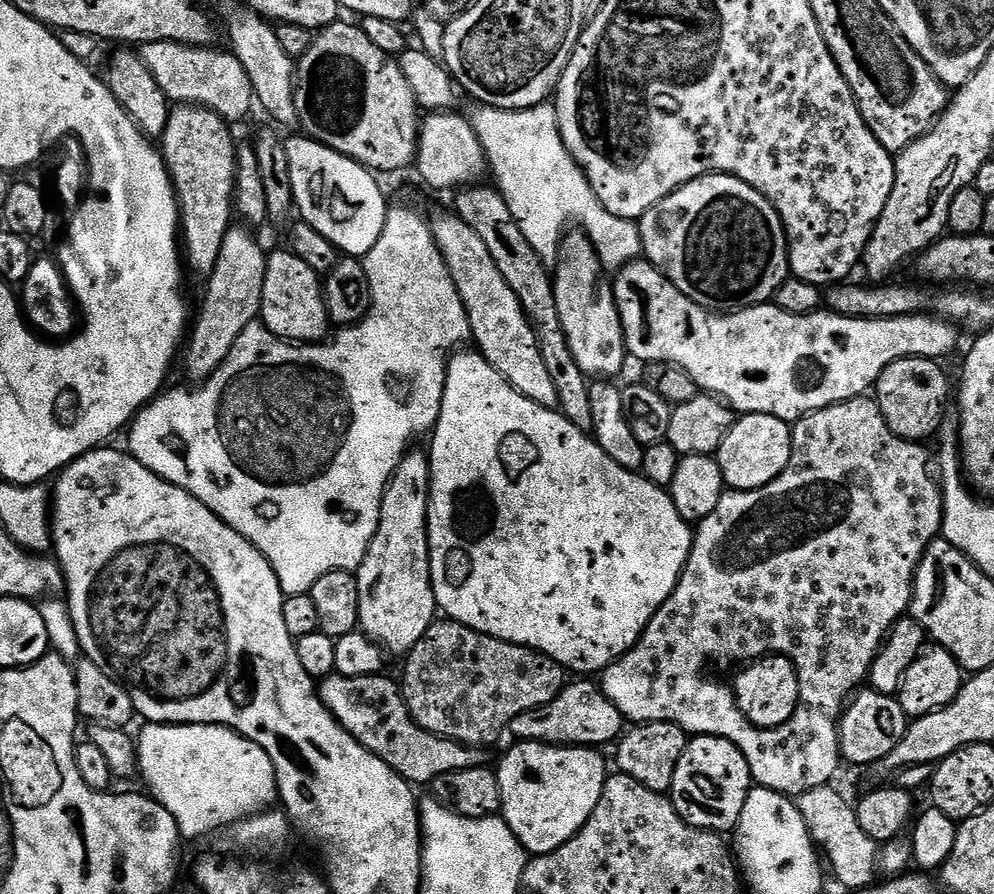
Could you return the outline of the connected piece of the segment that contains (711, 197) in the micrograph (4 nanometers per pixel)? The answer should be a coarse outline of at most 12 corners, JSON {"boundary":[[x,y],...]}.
{"boundary":[[724,172],[638,221],[649,264],[731,314],[789,279],[780,215]]}

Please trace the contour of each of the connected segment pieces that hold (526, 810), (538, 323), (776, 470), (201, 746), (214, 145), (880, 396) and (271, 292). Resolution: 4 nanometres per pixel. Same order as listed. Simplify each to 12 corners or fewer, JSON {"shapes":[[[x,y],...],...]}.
{"shapes":[[[513,745],[502,818],[550,854],[594,814],[610,769],[592,746]],[[500,189],[455,193],[455,215],[518,294],[559,411],[591,433],[589,381],[570,354],[553,273]],[[741,415],[720,443],[724,483],[766,486],[786,470],[789,421]],[[218,724],[138,732],[185,841],[277,803],[270,754]],[[173,107],[158,147],[189,273],[211,276],[234,224],[229,121]],[[937,361],[882,370],[874,399],[898,438],[924,442],[950,404]],[[290,250],[269,255],[259,319],[280,340],[329,335],[322,278]]]}

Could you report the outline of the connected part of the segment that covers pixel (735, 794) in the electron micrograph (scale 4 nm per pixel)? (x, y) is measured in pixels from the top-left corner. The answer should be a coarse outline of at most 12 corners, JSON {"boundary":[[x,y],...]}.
{"boundary":[[692,736],[670,799],[690,826],[728,834],[753,787],[742,750]]}

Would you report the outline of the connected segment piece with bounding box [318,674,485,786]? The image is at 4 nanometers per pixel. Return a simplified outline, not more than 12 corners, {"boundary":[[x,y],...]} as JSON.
{"boundary":[[384,675],[319,681],[332,717],[403,780],[428,786],[485,753],[418,726]]}

